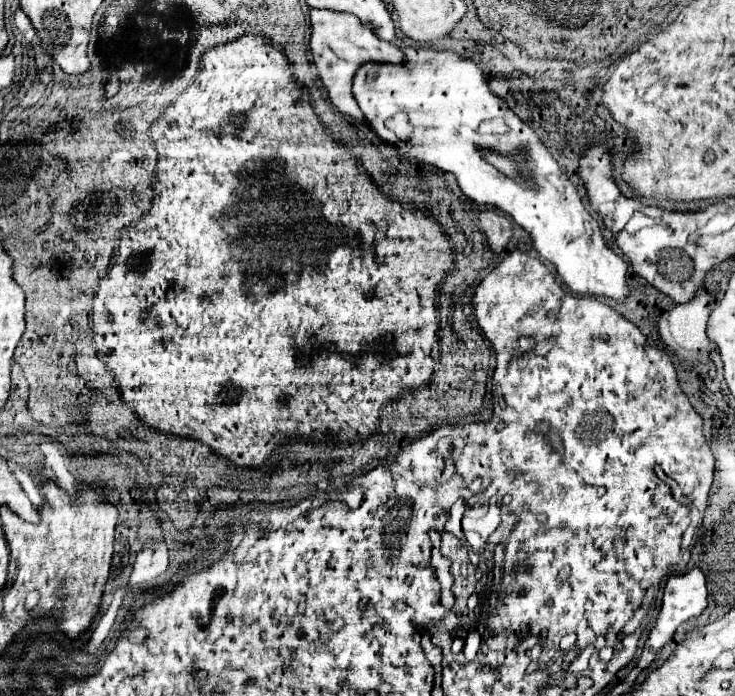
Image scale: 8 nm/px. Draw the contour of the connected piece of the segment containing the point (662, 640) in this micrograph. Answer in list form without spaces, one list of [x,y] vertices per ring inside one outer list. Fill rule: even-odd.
[[[691,569],[685,575],[673,575],[667,579],[665,595],[659,617],[649,631],[647,645],[651,651],[659,651],[673,639],[675,629],[691,617],[697,617],[707,607],[707,587],[701,569]]]

